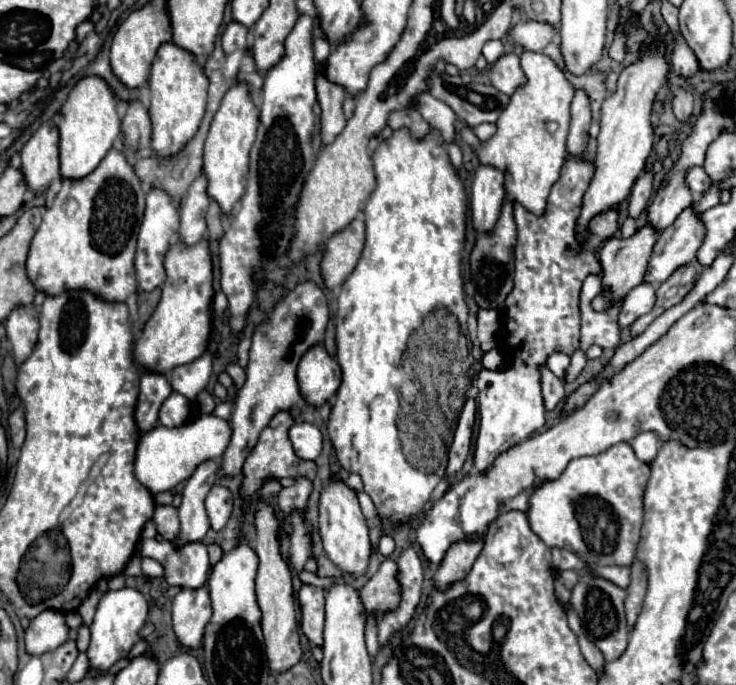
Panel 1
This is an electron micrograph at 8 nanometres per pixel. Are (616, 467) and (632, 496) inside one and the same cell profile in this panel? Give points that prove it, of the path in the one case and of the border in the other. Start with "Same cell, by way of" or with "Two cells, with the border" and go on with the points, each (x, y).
Same cell, by way of (627, 478)

